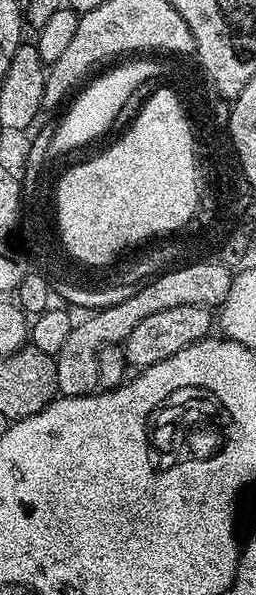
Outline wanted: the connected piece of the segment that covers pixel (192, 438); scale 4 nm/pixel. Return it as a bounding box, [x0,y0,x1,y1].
[142,383,238,475]

